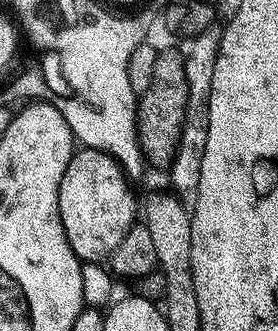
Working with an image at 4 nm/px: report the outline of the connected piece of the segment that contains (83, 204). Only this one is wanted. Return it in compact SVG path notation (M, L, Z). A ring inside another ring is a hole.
M85 147L75 152L64 171L64 179L60 179L58 210L64 235L79 261L105 262L136 223L140 201L134 198L129 184L122 168L107 153Z

